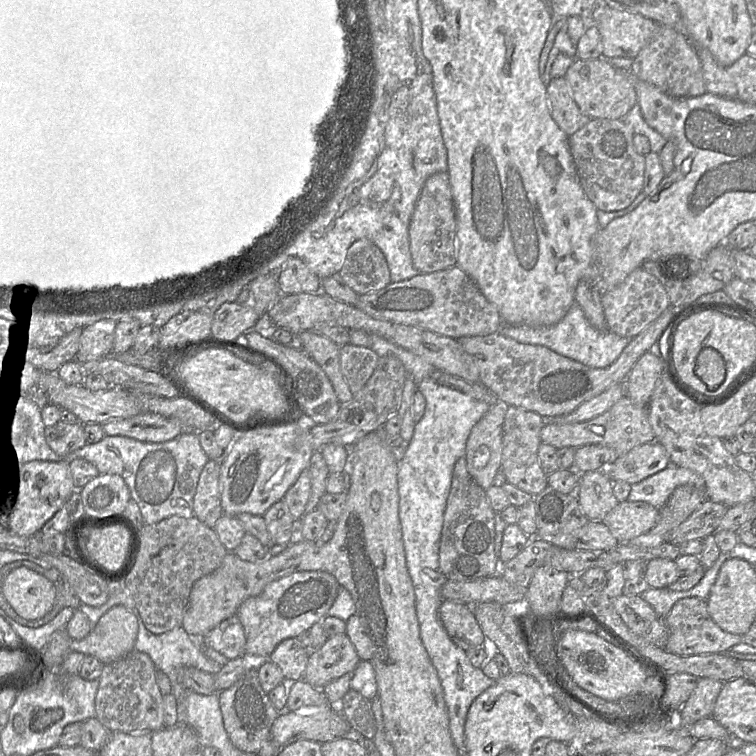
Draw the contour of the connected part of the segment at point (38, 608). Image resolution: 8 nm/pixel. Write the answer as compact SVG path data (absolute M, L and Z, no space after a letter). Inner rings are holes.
M26 567L9 572L2 585L2 593L14 611L26 620L42 618L52 609L56 599L54 584Z

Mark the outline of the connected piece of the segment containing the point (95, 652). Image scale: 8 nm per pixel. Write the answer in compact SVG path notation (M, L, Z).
M123 605L110 608L90 633L81 640L72 640L71 652L93 656L103 665L113 663L134 650L138 623Z

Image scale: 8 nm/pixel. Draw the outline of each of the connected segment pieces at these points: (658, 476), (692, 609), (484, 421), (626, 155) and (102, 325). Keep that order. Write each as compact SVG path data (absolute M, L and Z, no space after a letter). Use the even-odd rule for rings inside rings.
M669 464L665 469L632 484L628 500L647 502L660 510L674 490L682 485L704 489L704 480L688 468Z
M688 597L677 601L664 618L668 629L665 649L679 656L720 654L743 641L743 636L721 629L711 618L706 600Z
M496 400L473 426L466 442L466 467L484 490L493 485L502 458L503 423L507 405Z
M594 118L584 127L569 136L569 145L580 178L581 186L597 209L618 211L627 208L643 189L645 156L640 155L633 145L633 130L623 119Z
M101 320L83 328L75 360L79 363L94 361L112 355L117 322Z

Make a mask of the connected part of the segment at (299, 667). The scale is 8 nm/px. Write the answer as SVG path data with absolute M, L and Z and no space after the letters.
M287 638L276 646L267 660L279 667L284 678L298 681L304 678L309 653L298 638Z

